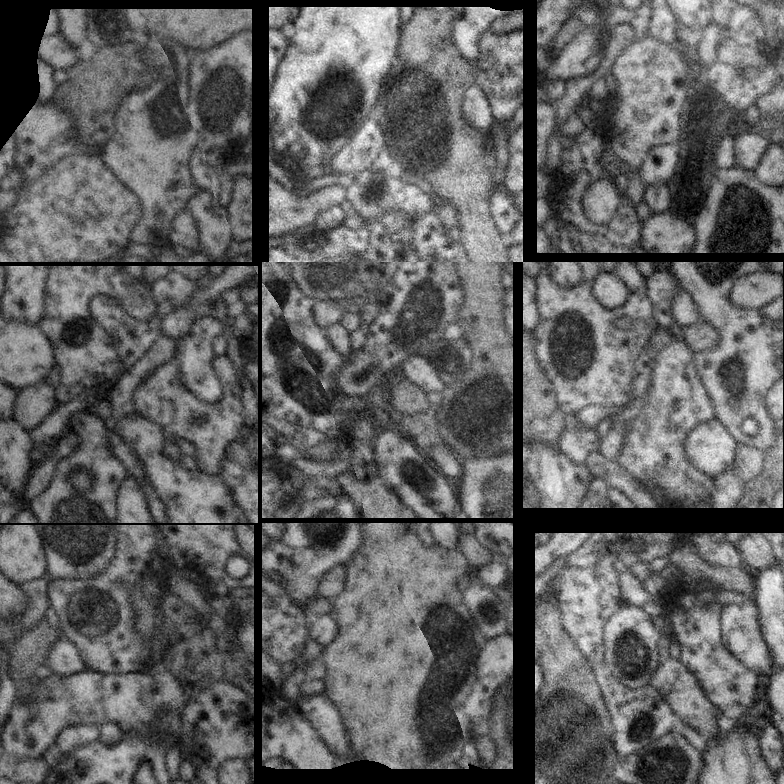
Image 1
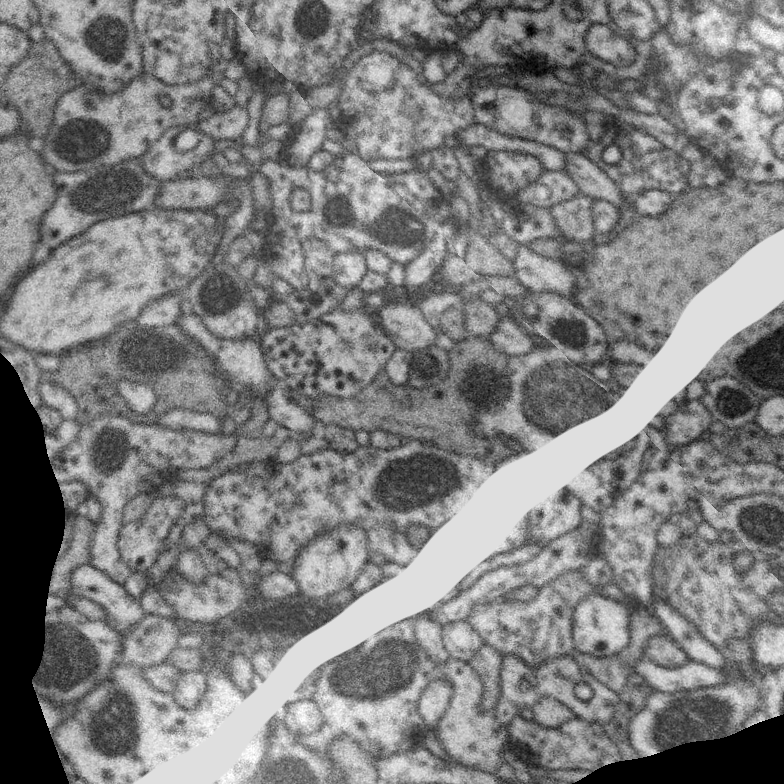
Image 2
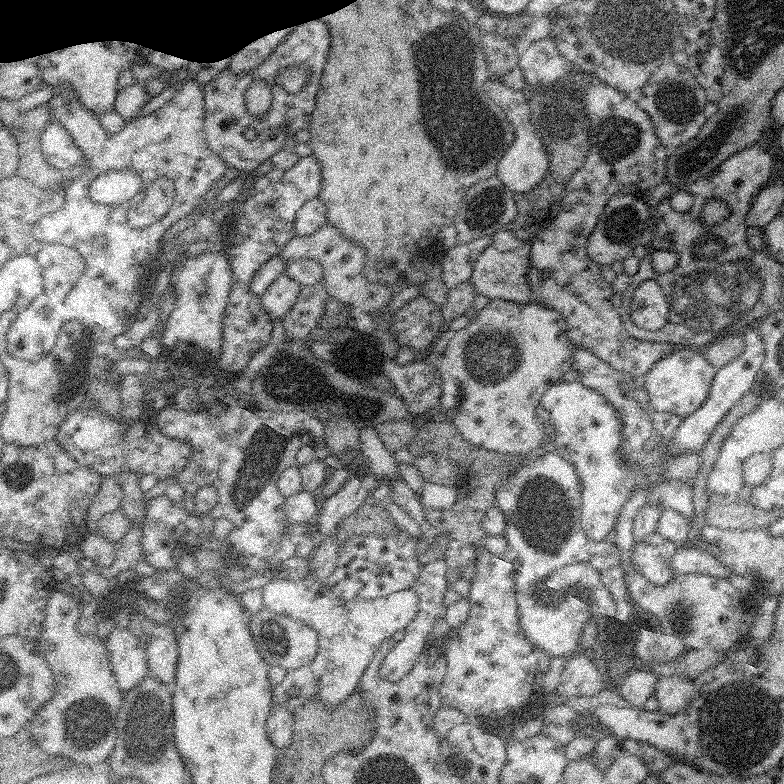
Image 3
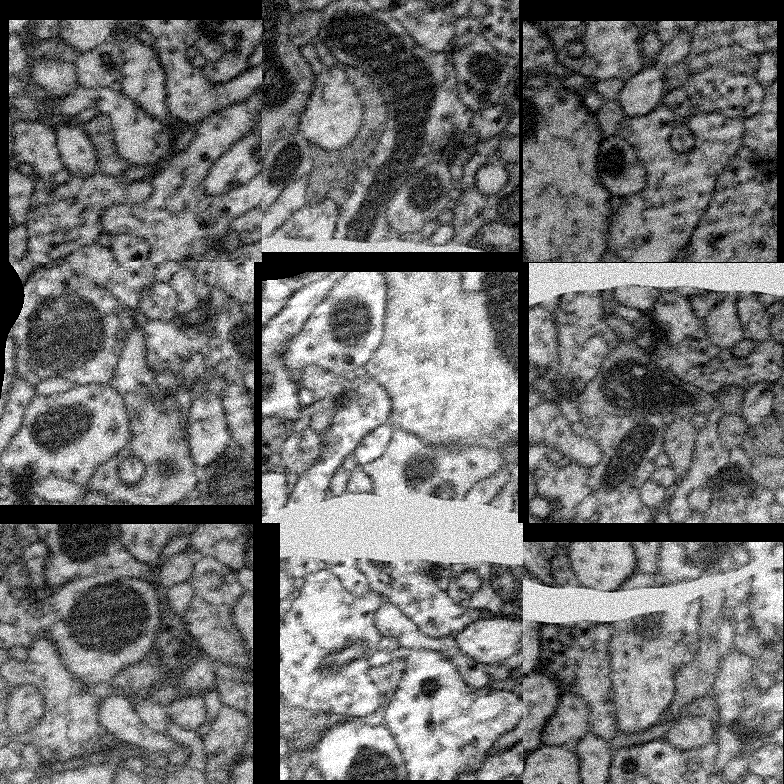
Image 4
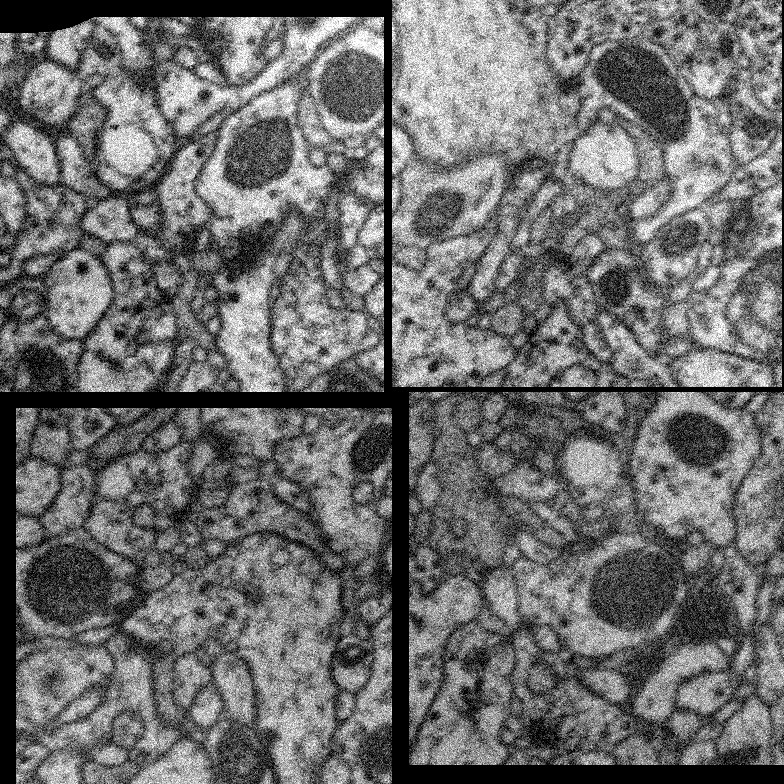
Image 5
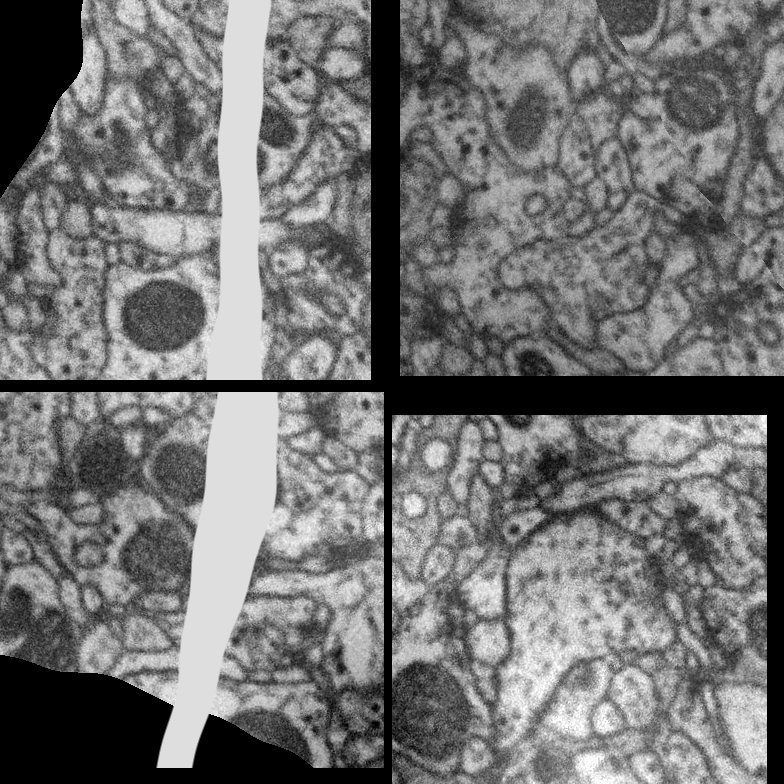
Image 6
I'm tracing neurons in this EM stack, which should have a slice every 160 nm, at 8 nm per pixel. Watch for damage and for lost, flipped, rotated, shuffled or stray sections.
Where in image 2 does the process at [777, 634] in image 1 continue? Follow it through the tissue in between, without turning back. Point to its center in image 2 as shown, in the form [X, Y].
[692, 675]

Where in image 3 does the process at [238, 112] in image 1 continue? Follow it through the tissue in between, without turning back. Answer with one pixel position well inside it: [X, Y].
[144, 751]

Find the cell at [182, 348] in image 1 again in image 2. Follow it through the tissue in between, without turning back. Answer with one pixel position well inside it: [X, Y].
[306, 136]

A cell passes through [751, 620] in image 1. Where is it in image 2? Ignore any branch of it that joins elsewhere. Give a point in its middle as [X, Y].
[773, 644]

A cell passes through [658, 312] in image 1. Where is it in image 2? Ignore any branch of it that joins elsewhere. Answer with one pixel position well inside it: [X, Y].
[427, 633]

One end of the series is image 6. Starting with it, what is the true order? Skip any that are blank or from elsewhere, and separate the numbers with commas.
6, 5, 4, 3, 2, 1

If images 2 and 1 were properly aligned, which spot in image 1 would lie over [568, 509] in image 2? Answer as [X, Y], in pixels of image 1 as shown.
[581, 443]

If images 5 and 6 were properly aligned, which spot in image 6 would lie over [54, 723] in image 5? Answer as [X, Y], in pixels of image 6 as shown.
[748, 770]

